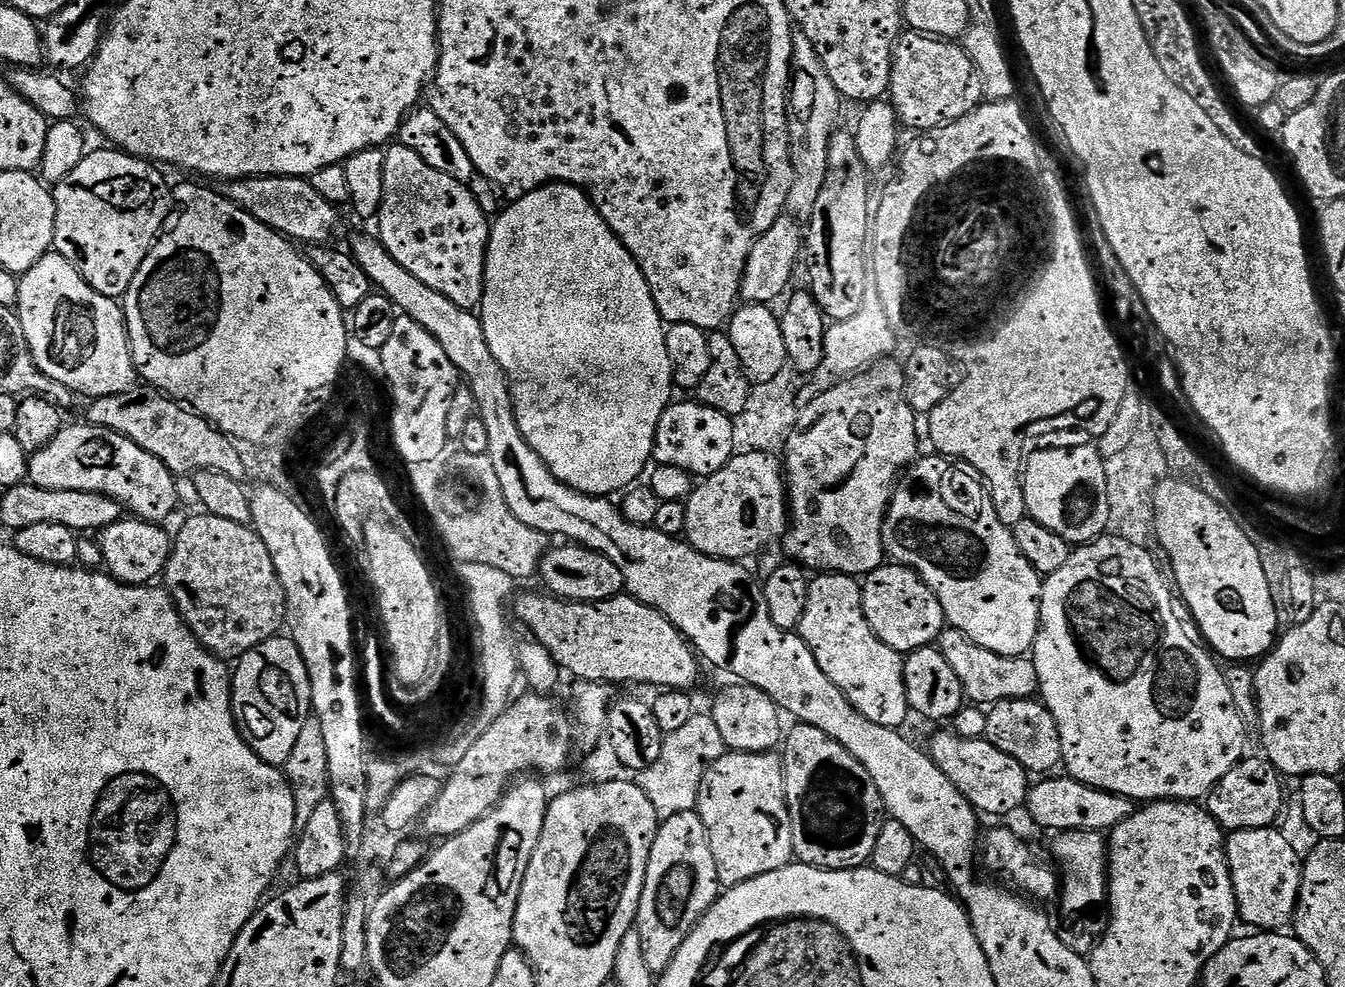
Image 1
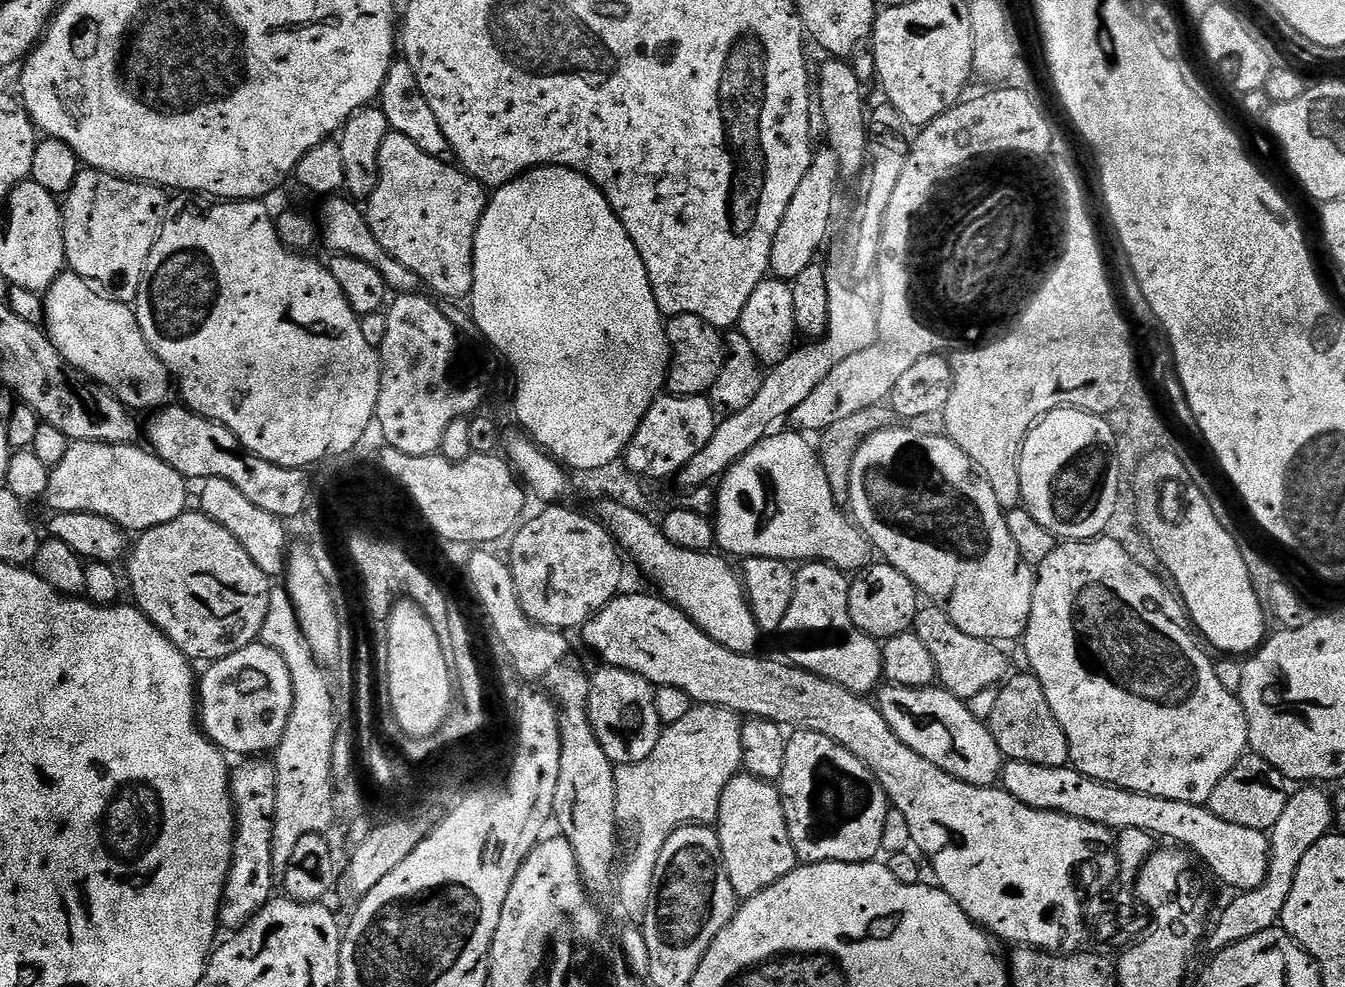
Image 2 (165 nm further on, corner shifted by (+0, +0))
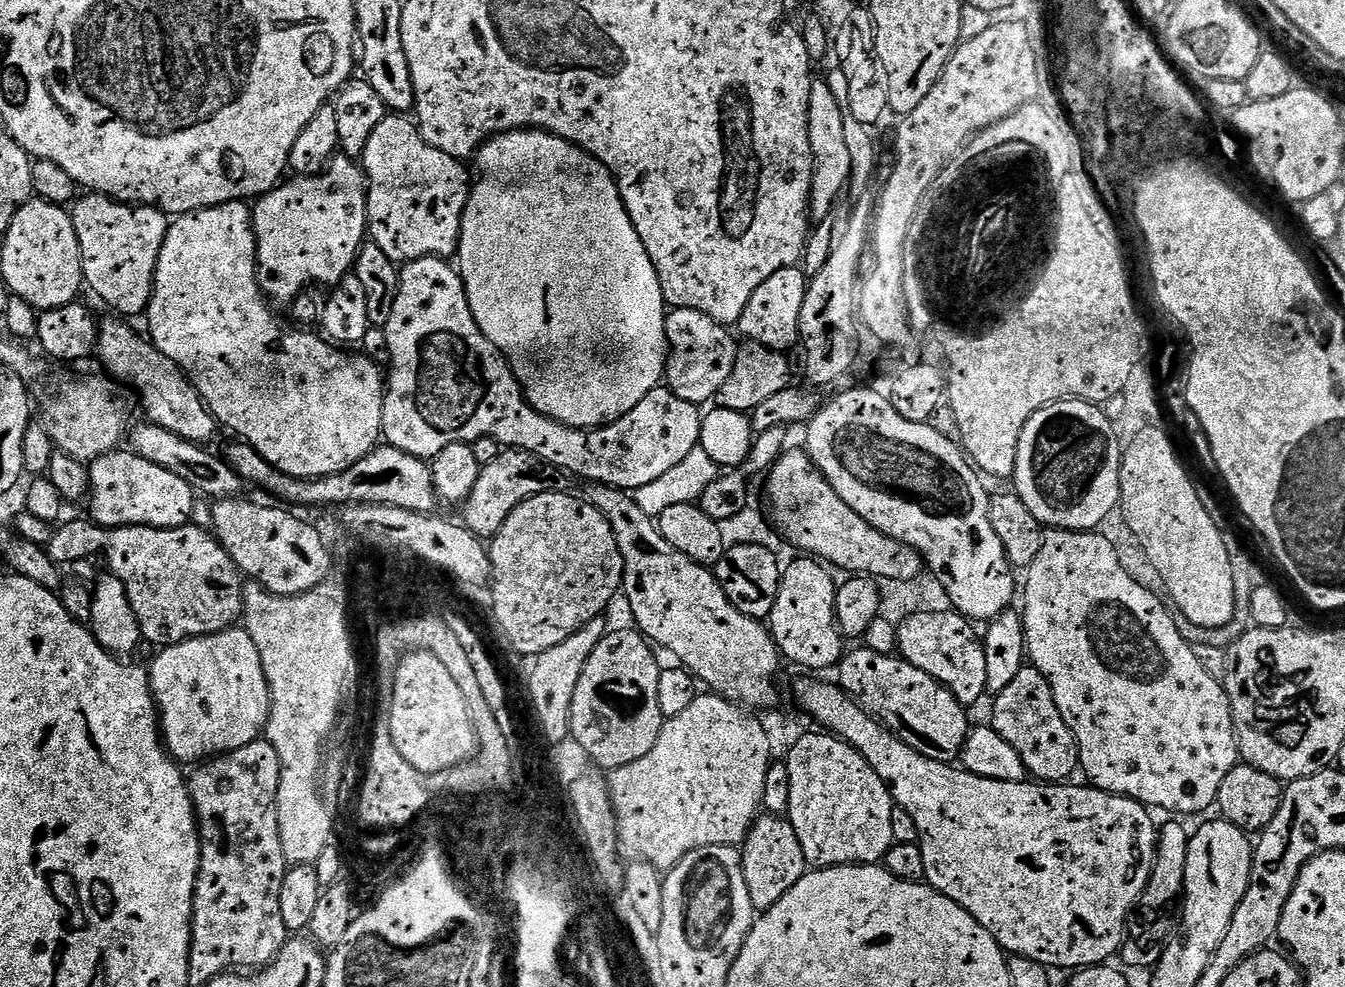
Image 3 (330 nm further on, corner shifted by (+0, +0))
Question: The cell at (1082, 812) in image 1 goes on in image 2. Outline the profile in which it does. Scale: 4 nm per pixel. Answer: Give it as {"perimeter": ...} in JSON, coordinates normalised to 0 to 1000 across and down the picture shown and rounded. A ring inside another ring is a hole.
{"perimeter":[[[751,770],[747,773],[743,782],[743,793],[747,802],[749,802],[757,813],[766,817],[769,821],[778,821],[793,825],[796,829],[804,829],[807,833],[819,835],[829,841],[852,841],[857,849],[865,850],[874,857],[880,857],[890,872],[895,871],[895,875],[911,896],[913,900],[919,900],[920,905],[929,904],[935,898],[941,890],[941,881],[944,873],[944,861],[946,856],[943,848],[935,841],[929,841],[926,837],[917,837],[917,833],[909,833],[909,829],[903,826],[894,815],[886,815],[885,813],[870,813],[870,809],[858,809],[855,804],[846,804],[836,798],[830,798],[827,794],[820,794],[807,784],[804,784],[801,778],[778,778],[778,776],[769,776],[769,772],[757,772]]]}

